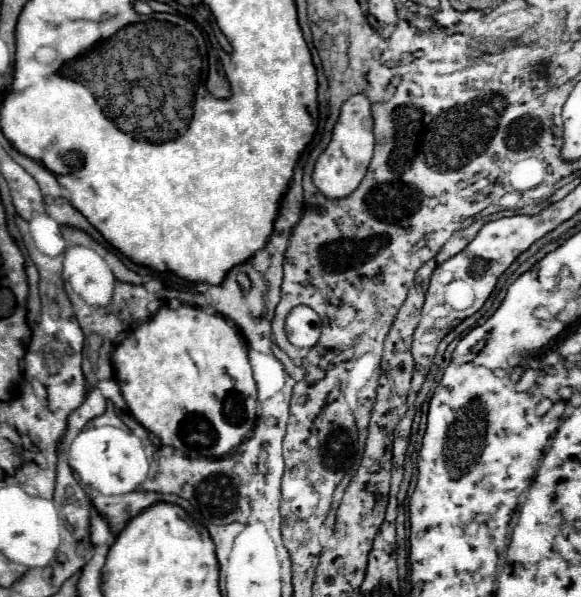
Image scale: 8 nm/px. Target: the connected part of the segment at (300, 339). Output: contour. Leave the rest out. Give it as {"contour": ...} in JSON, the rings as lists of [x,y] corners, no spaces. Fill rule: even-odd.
{"contour":[[[300,304],[290,310],[284,330],[294,346],[312,348],[320,338],[320,318],[310,306]]]}

